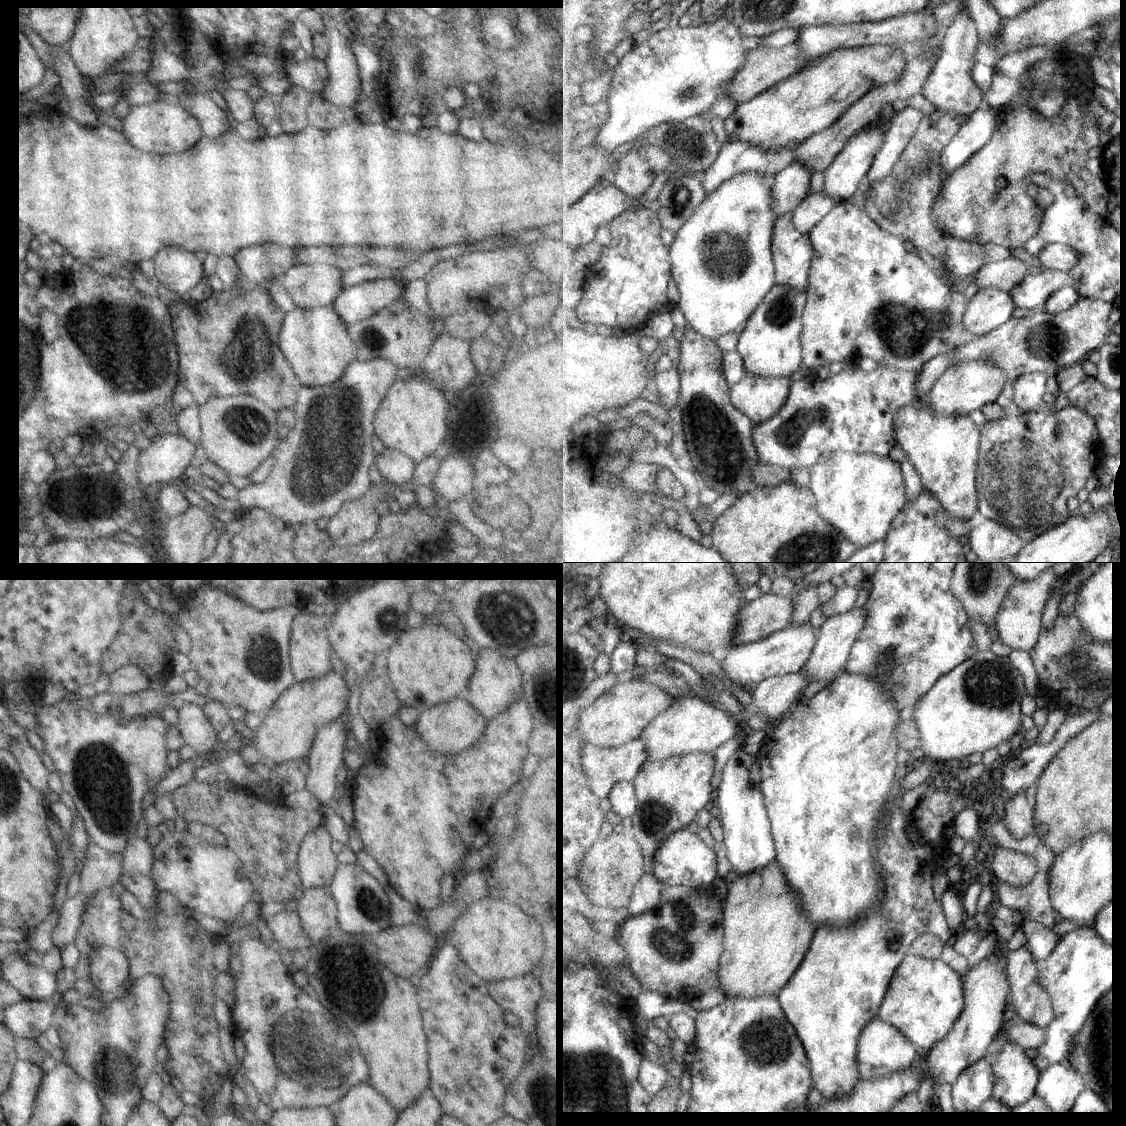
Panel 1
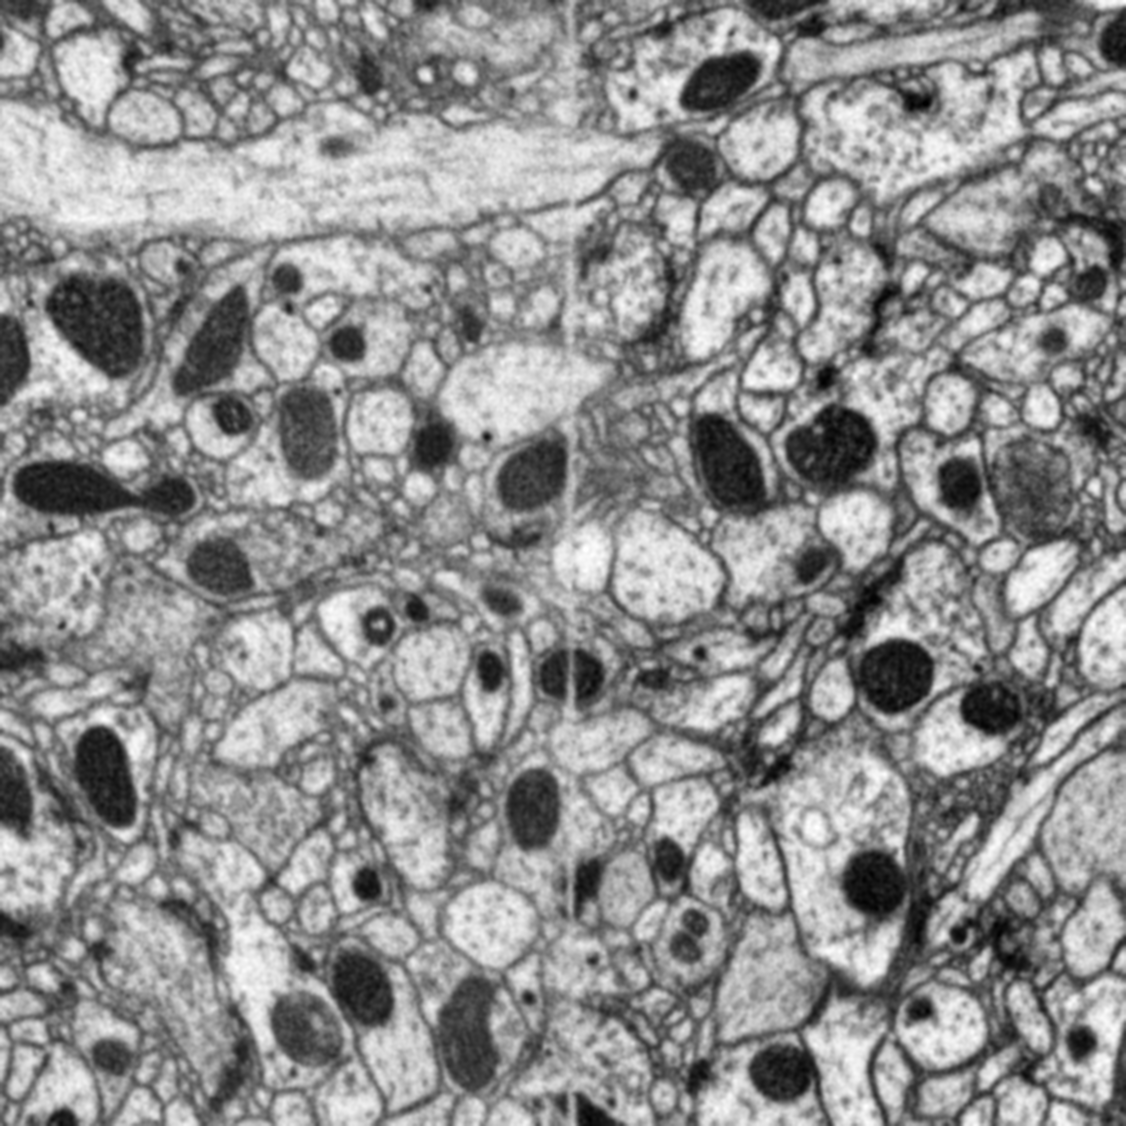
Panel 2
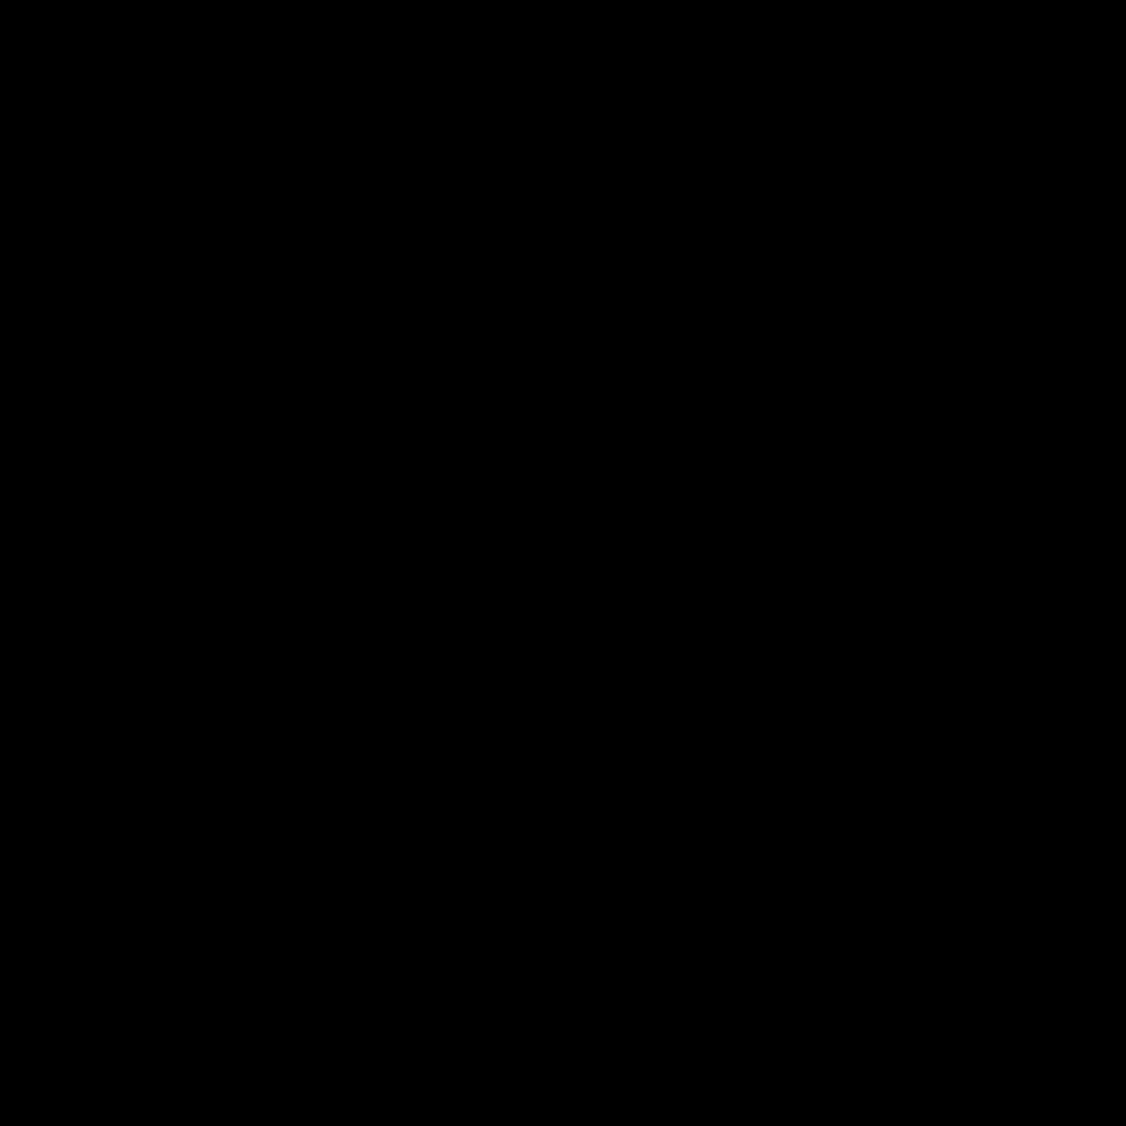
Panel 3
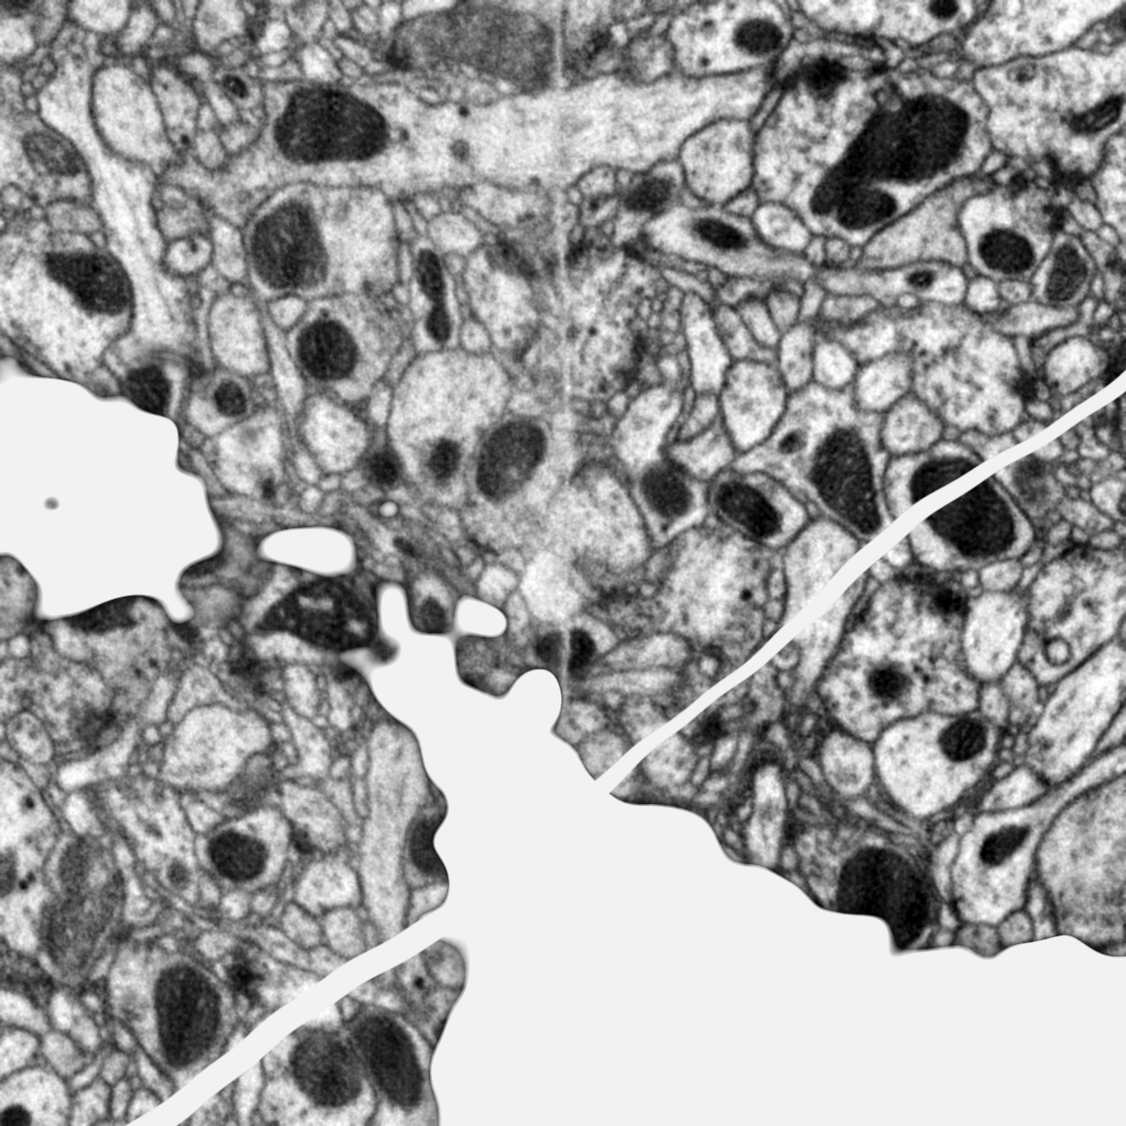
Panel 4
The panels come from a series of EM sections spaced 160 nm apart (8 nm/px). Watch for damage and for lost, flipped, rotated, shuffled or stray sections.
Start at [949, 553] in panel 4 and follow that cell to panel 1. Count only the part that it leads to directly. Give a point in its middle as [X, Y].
[945, 452]

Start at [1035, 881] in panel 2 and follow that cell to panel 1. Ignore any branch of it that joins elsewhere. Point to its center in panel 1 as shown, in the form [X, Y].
[1020, 819]

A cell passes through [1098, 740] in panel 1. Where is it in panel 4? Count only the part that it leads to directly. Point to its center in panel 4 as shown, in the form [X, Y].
[1099, 861]

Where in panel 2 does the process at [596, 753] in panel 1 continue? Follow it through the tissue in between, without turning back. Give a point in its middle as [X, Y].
[613, 791]

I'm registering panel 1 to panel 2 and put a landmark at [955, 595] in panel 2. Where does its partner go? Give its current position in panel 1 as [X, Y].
[941, 581]

